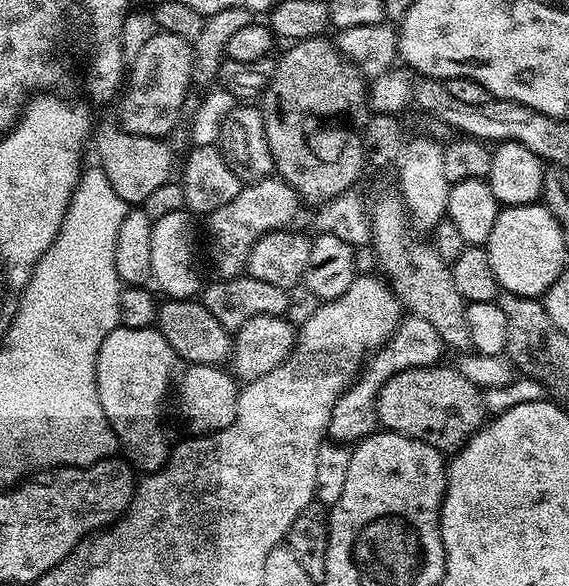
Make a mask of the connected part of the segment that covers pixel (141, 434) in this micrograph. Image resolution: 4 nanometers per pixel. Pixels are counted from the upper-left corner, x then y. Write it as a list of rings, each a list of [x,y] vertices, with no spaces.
[[[123,327],[107,334],[96,356],[99,404],[117,439],[122,457],[141,474],[157,472],[171,455],[161,428],[161,408],[173,382],[177,359],[170,343],[156,327]]]

